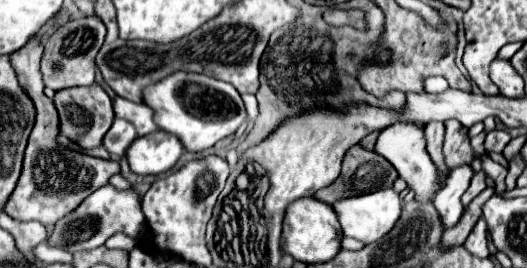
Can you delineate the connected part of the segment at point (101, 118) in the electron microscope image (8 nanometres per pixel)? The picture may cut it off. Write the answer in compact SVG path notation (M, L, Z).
M92 84L92 86L86 86L86 88L60 90L54 96L54 104L56 104L58 116L60 116L60 136L70 138L72 142L76 142L84 150L102 146L102 138L104 138L104 134L110 130L110 126L114 122L112 100L104 92L102 86Z

